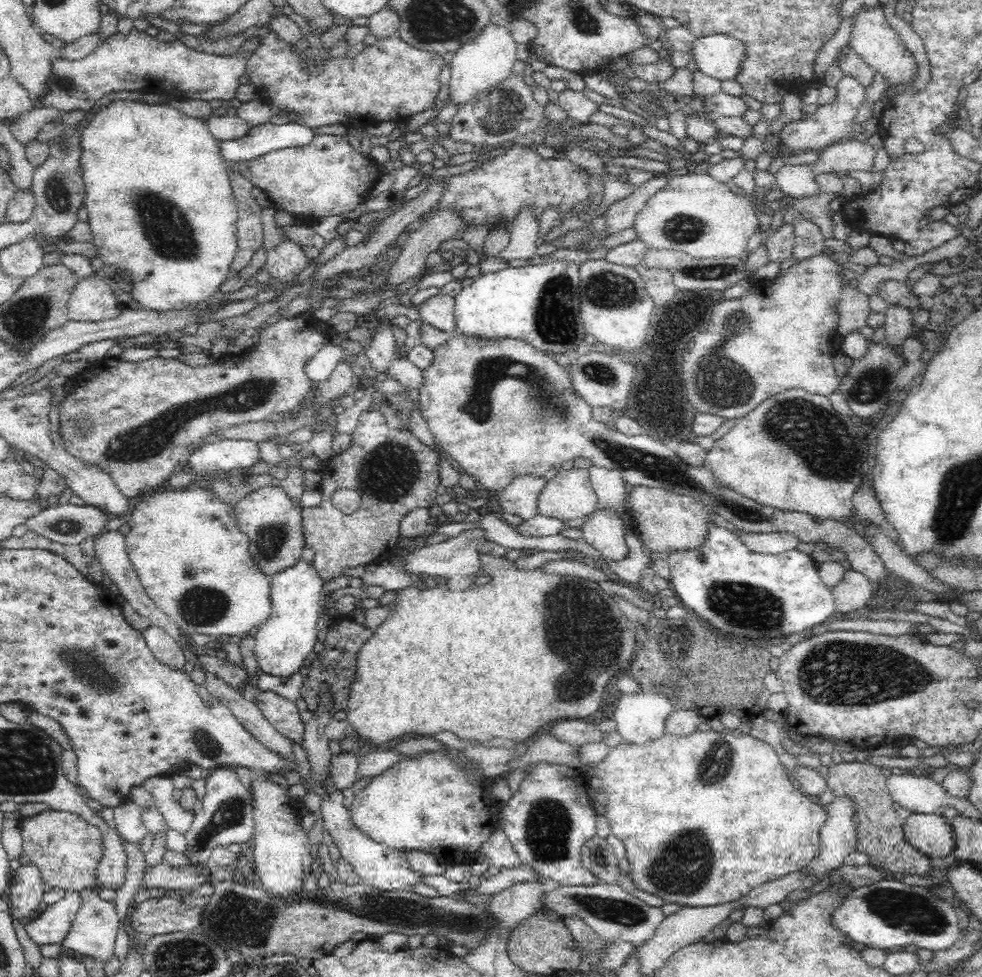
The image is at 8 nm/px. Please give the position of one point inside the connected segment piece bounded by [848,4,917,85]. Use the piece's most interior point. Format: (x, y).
(879, 46)

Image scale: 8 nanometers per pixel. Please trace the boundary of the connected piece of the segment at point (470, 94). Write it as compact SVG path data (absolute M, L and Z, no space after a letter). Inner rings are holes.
M490 22L471 42L464 43L459 50L449 58L452 64L452 77L448 88L450 101L456 104L472 103L480 94L503 82L513 73L512 68L517 61L517 44L512 42L512 36L506 28Z

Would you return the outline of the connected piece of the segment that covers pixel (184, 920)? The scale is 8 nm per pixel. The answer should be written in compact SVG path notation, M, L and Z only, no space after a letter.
M164 897L148 899L142 903L135 905L135 911L131 916L131 927L140 936L151 937L156 935L168 934L170 932L190 932L198 929L199 922L201 921L202 908L192 907L190 904L185 905L184 902L175 897Z

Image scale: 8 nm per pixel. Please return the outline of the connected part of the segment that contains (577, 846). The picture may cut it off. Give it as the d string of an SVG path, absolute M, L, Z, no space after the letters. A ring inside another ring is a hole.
M534 762L527 777L520 783L519 789L513 794L499 812L498 826L504 829L510 844L516 850L520 860L530 865L545 878L556 880L560 885L596 885L599 880L584 868L580 858L582 846L586 840L596 835L596 816L600 812L588 795L590 784L583 773L575 768L567 768L563 764Z

